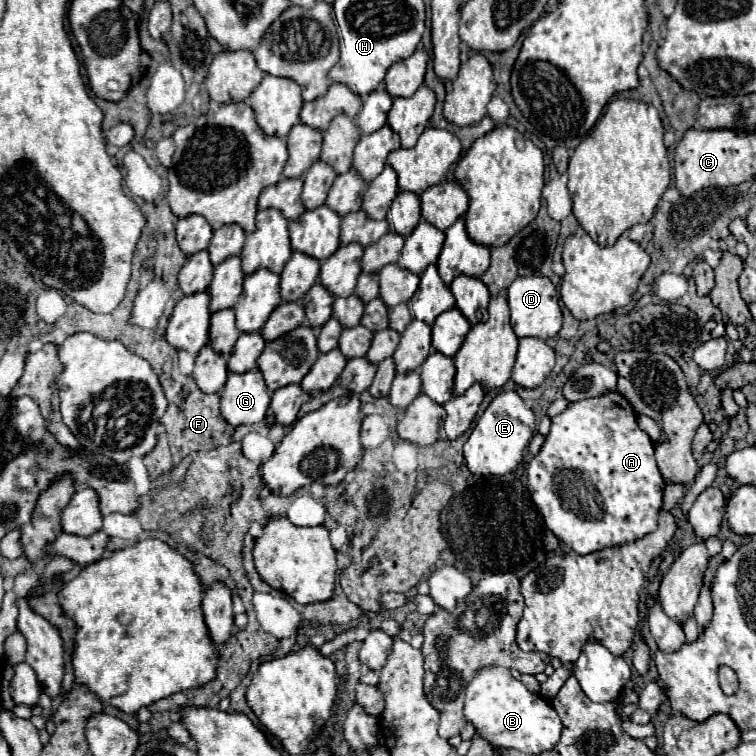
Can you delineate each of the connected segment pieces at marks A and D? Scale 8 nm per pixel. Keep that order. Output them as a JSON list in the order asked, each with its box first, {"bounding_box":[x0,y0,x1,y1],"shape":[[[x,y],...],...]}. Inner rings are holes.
[{"bounding_box":[530,391,664,555],"shape":[[[610,391],[592,399],[576,401],[566,407],[560,415],[552,419],[550,433],[540,453],[532,459],[534,467],[542,467],[546,475],[534,475],[536,481],[530,481],[530,495],[536,507],[540,509],[544,523],[548,529],[566,545],[570,545],[576,553],[588,555],[600,549],[618,547],[642,539],[650,531],[656,529],[656,517],[662,509],[662,491],[664,479],[656,467],[654,445],[650,437],[638,427],[634,407],[618,393]],[[562,471],[572,471],[572,497],[564,499],[560,495],[560,477]]]},{"bounding_box":[508,275,562,339],"shape":[[[544,275],[518,277],[508,287],[508,303],[510,303],[510,323],[518,337],[550,339],[562,327],[562,309],[560,309],[558,291],[556,291],[554,283]]]}]

